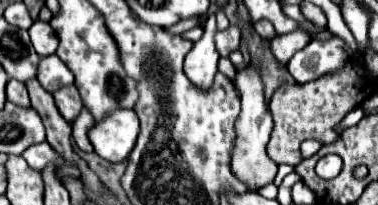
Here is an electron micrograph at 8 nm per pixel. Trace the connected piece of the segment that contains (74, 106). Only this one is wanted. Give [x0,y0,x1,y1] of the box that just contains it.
[53,86,83,124]

